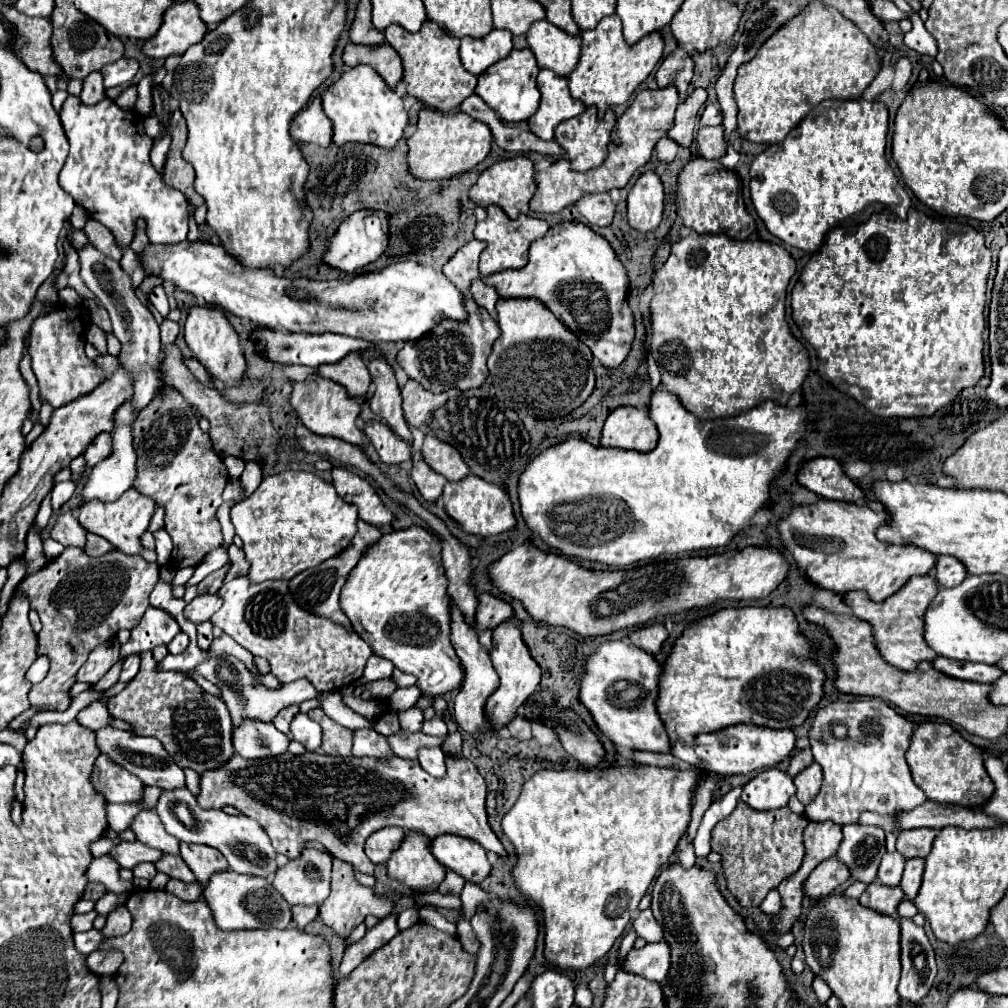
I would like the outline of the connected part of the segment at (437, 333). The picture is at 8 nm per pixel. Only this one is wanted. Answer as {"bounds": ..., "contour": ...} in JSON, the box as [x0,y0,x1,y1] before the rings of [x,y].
{"bounds":[398,298,500,392],"contour":[[[468,298],[466,304],[468,324],[456,324],[456,320],[440,322],[428,336],[424,336],[424,340],[410,340],[398,352],[398,364],[412,380],[420,382],[430,392],[446,392],[450,388],[480,388],[488,378],[486,360],[492,350],[492,344],[500,336],[500,328],[484,308],[472,302],[472,298]]]}

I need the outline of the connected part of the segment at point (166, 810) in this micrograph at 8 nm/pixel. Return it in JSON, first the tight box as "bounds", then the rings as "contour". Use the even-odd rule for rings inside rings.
{"bounds":[156,788,276,876],"contour":[[[180,788],[180,792],[162,792],[162,796],[160,796],[158,804],[156,804],[156,812],[158,812],[158,816],[162,818],[166,830],[172,832],[172,836],[176,836],[178,840],[188,842],[188,844],[206,844],[206,846],[212,846],[212,848],[220,850],[220,852],[224,854],[224,858],[228,860],[232,872],[266,876],[266,874],[270,874],[270,872],[274,870],[272,866],[274,866],[276,852],[274,852],[274,848],[272,848],[272,844],[270,844],[264,828],[262,828],[258,822],[254,822],[252,818],[248,818],[248,816],[230,816],[230,814],[224,814],[222,810],[204,810],[204,808],[200,808],[200,804],[196,802],[196,798],[188,792],[188,788]],[[176,804],[186,804],[186,806],[192,810],[192,814],[194,814],[194,818],[196,818],[196,828],[186,828],[186,826],[174,816],[172,808],[174,808]],[[244,846],[250,846],[250,848],[254,848],[254,850],[260,852],[258,864],[252,864],[246,856],[240,856],[240,854],[234,852],[236,848],[244,848]]]}

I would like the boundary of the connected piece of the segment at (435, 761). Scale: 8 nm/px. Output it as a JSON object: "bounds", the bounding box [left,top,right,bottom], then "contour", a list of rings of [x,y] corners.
{"bounds":[418,748,446,778],"contour":[[[420,748],[418,750],[418,762],[420,762],[420,766],[428,772],[428,774],[432,774],[432,776],[436,776],[436,778],[440,778],[444,772],[446,772],[446,764],[444,764],[444,752],[442,752],[442,748]]]}

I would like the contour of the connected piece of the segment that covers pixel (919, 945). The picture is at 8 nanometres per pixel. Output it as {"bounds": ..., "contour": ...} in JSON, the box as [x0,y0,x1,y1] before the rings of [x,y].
{"bounds":[898,918,936,1004],"contour":[[[902,918],[902,978],[898,984],[900,1000],[918,1004],[922,1002],[936,976],[936,958],[928,942],[928,936],[922,926],[916,926],[912,920]]]}

